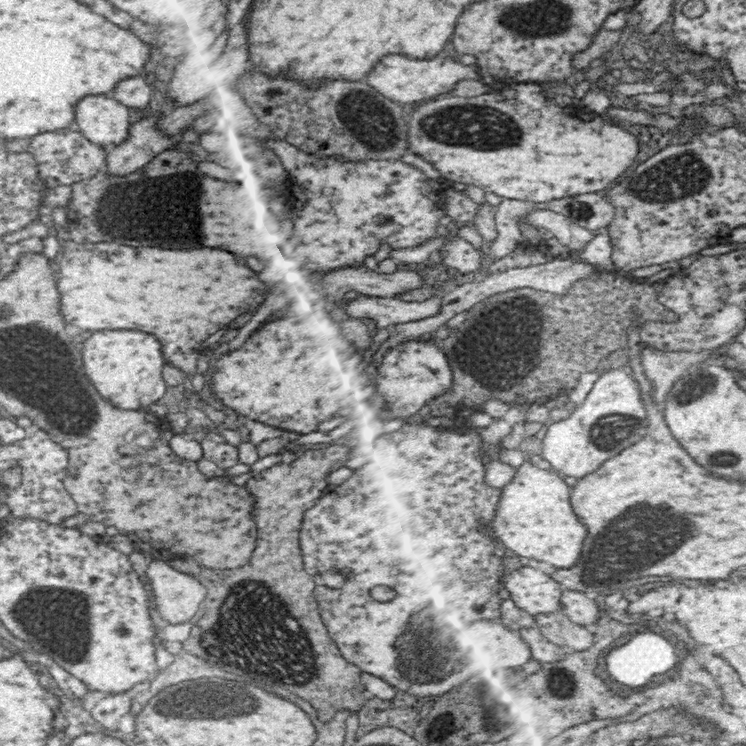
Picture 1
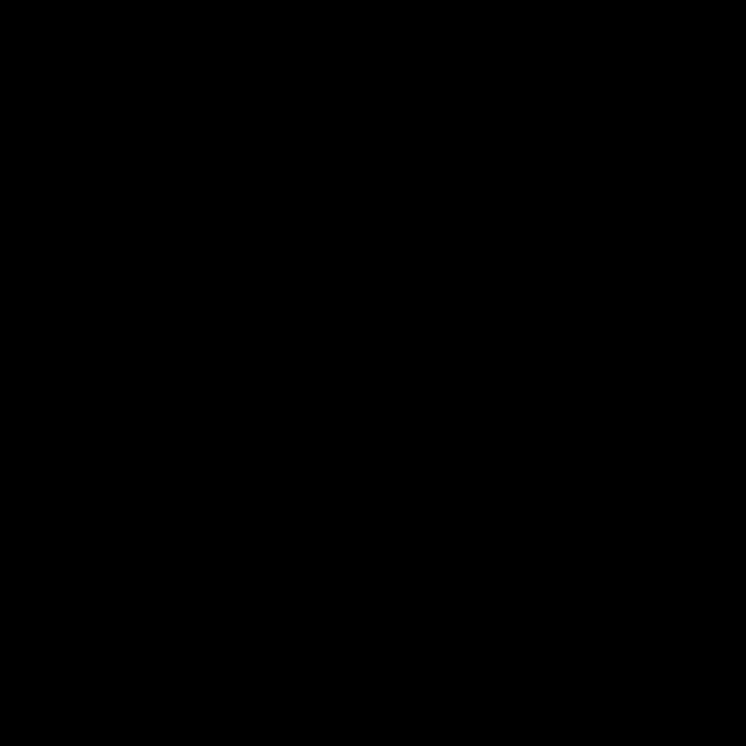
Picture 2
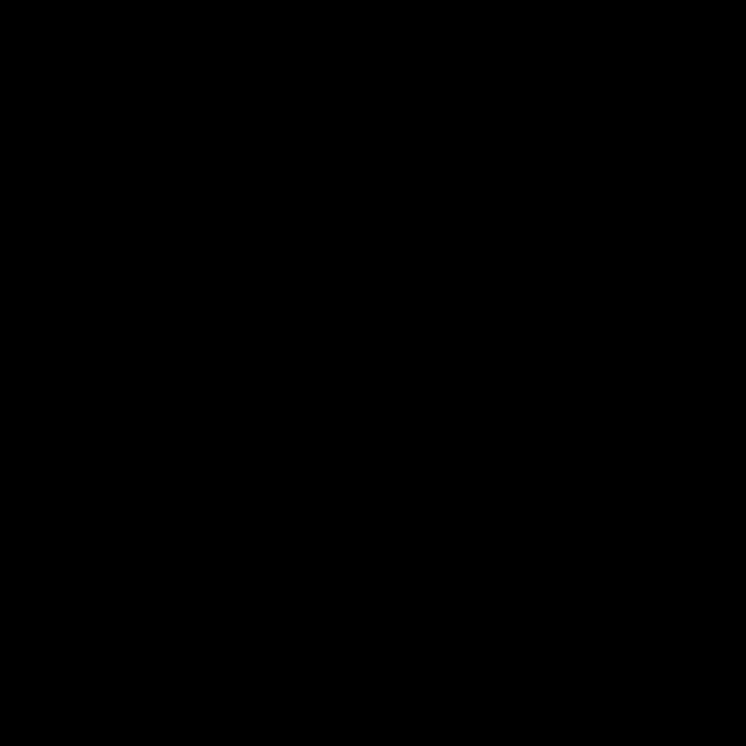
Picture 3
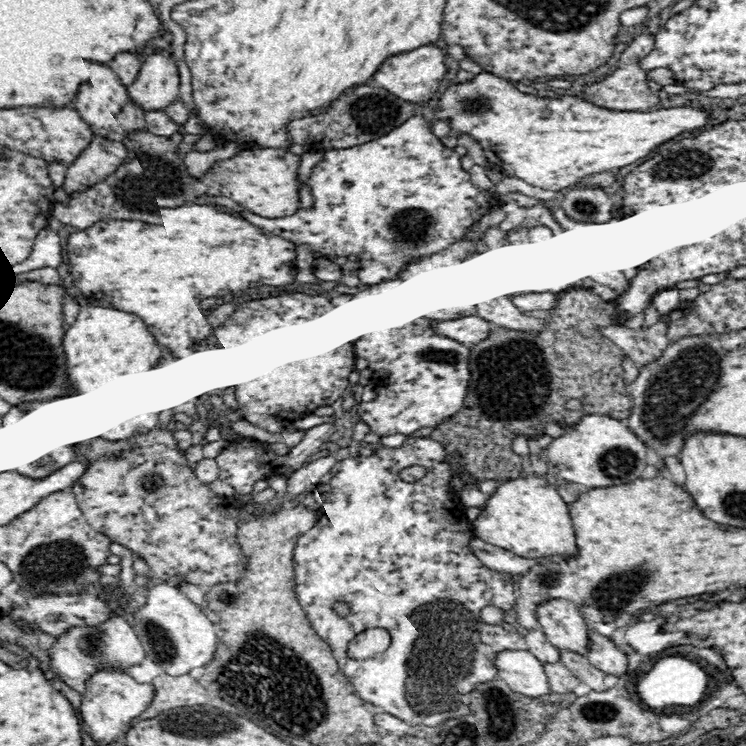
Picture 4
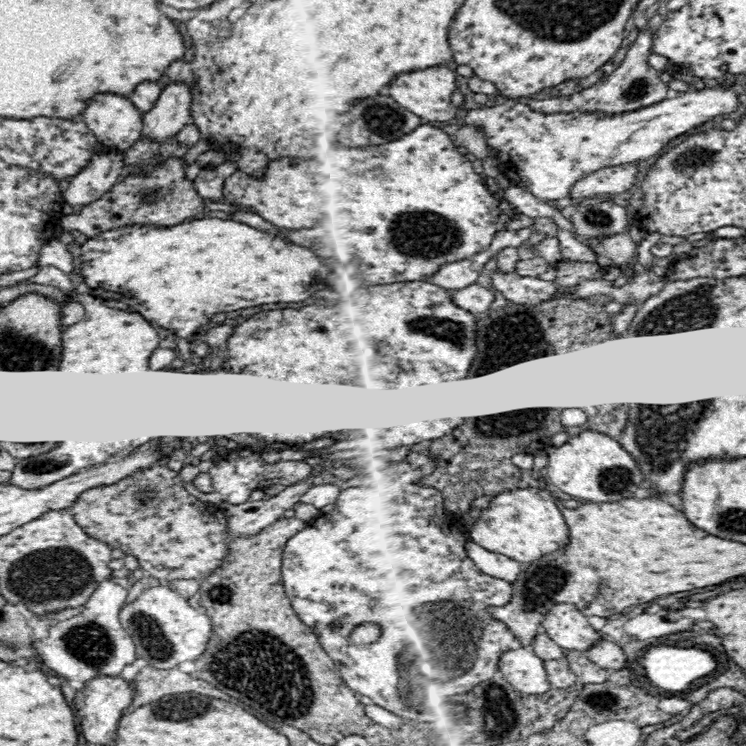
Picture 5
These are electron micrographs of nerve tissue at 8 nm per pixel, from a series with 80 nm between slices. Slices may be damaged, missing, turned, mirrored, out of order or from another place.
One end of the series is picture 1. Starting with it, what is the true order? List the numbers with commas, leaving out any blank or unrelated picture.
1, 4, 5

